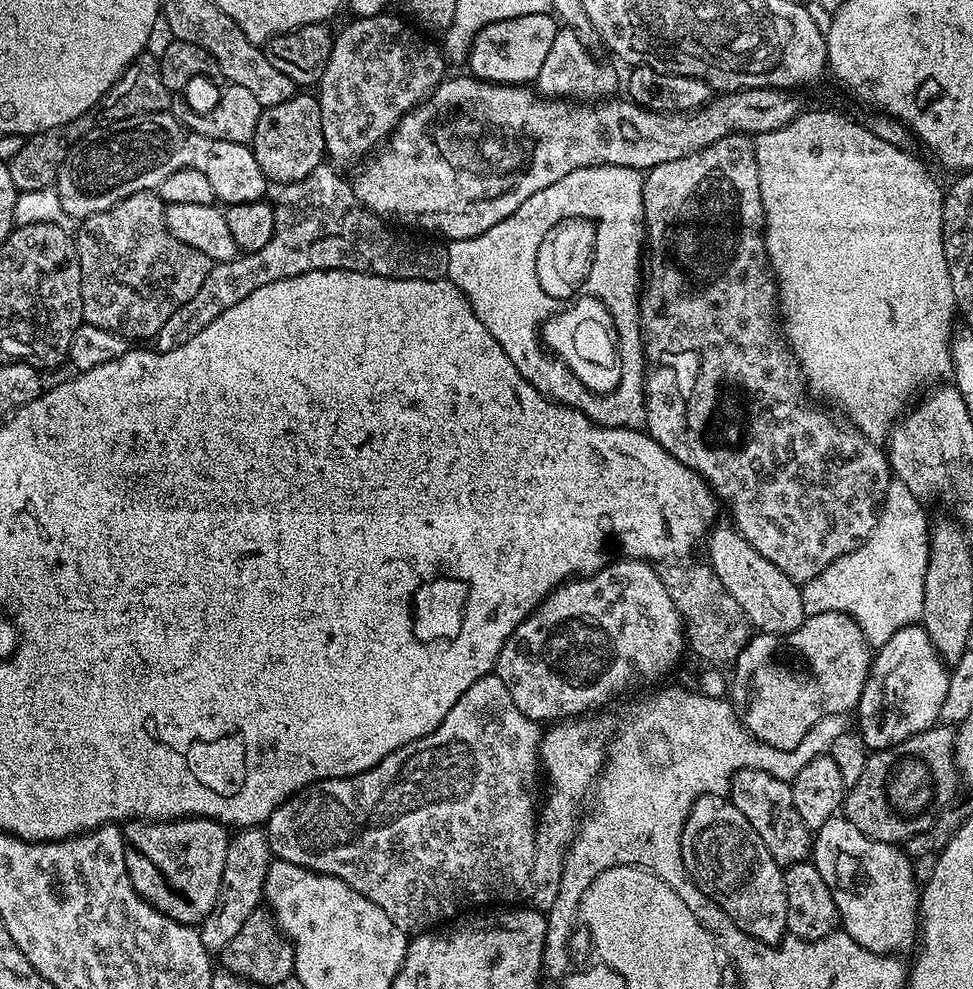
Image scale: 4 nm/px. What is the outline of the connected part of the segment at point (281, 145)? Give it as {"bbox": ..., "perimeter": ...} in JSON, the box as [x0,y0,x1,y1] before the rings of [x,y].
{"bbox":[250,94,326,185],"perimeter":[[[297,94],[286,102],[278,102],[278,106],[263,109],[250,147],[254,158],[258,158],[258,166],[262,166],[262,174],[273,185],[293,184],[306,178],[326,160],[319,99],[315,95]]]}

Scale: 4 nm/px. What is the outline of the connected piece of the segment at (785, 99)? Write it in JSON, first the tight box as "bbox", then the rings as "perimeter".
{"bbox":[350,74,802,242],"perimeter":[[[471,74],[463,75],[441,80],[427,98],[401,118],[378,151],[365,155],[350,175],[354,194],[373,214],[381,218],[393,216],[408,228],[437,232],[448,242],[474,238],[490,230],[490,226],[498,226],[498,222],[510,218],[526,198],[534,198],[538,190],[554,186],[554,182],[579,168],[609,164],[647,170],[662,166],[662,162],[674,162],[674,158],[686,158],[686,154],[694,154],[718,142],[718,138],[784,128],[802,112],[802,106],[792,97],[795,95],[783,88],[726,92],[694,112],[651,112],[627,98],[580,102],[577,108],[571,108],[568,105],[571,103],[560,98],[545,98],[528,86],[491,84]]]}

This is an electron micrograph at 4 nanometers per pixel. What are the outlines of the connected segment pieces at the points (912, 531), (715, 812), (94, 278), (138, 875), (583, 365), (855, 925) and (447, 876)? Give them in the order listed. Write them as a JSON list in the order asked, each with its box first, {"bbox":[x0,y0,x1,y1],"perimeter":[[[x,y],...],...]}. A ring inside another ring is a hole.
[{"bbox":[800,479,930,646],"perimeter":[[[892,479],[888,483],[886,490],[886,498],[883,506],[880,507],[880,517],[874,526],[874,530],[870,534],[870,538],[866,538],[853,552],[848,552],[842,558],[838,558],[822,572],[809,580],[807,584],[800,589],[802,594],[802,606],[804,607],[805,617],[813,616],[814,614],[822,614],[823,612],[844,612],[847,616],[851,616],[856,621],[856,625],[862,630],[865,640],[869,645],[879,646],[890,642],[890,638],[898,630],[902,630],[911,624],[920,624],[922,620],[922,602],[924,601],[924,587],[926,586],[926,566],[930,558],[930,542],[928,541],[928,533],[930,531],[930,516],[924,513],[925,505],[914,494],[910,494],[910,486],[906,486],[898,479]]]},{"bbox":[682,796,786,944],"perimeter":[[[700,796],[682,826],[682,862],[688,877],[704,896],[709,896],[728,917],[758,942],[779,944],[785,939],[786,890],[784,868],[766,850],[758,830],[738,814],[731,799]]]},{"bbox":[75,191,213,342],"perimeter":[[[155,191],[130,194],[122,202],[105,212],[79,221],[75,229],[78,262],[82,270],[82,310],[85,321],[102,330],[110,330],[129,342],[148,342],[166,326],[166,318],[178,310],[194,294],[198,286],[206,282],[206,274],[213,261],[202,250],[194,250],[186,242],[180,242],[166,226],[165,203]]]},{"bbox":[122,816,229,926],"perimeter":[[[190,816],[163,822],[130,820],[122,831],[126,870],[137,894],[174,922],[199,926],[218,898],[229,829],[218,820]]]},{"bbox":[542,296,622,394],"perimeter":[[[581,296],[561,307],[542,325],[542,340],[547,351],[567,366],[572,375],[590,392],[611,394],[620,381],[622,357],[608,308],[593,296]],[[582,346],[598,346],[601,350],[582,350]]]},{"bbox":[810,814,921,956],"perimeter":[[[837,814],[826,826],[815,829],[810,860],[834,894],[842,931],[858,946],[887,956],[917,943],[921,889],[912,873],[913,861],[903,847],[878,842]]]},{"bbox":[266,674,542,934],"perimeter":[[[489,674],[478,678],[474,682],[474,686],[470,686],[470,690],[466,690],[466,694],[462,694],[462,698],[458,698],[458,702],[454,702],[454,706],[450,710],[450,714],[446,714],[446,718],[442,718],[442,722],[430,734],[426,734],[422,738],[418,738],[414,742],[410,742],[406,746],[402,746],[398,750],[394,750],[386,758],[382,758],[382,762],[378,762],[370,770],[359,772],[353,776],[339,776],[338,778],[330,778],[329,780],[318,780],[315,784],[308,785],[301,792],[295,792],[293,796],[289,796],[283,804],[280,804],[274,810],[274,814],[266,822],[266,831],[268,834],[268,847],[271,848],[273,857],[286,862],[294,862],[294,866],[302,866],[309,868],[315,872],[321,872],[327,876],[334,878],[342,878],[342,882],[346,882],[350,886],[354,886],[354,890],[358,890],[358,894],[362,894],[366,898],[370,898],[370,902],[374,902],[374,906],[382,906],[382,910],[386,910],[386,914],[390,914],[390,922],[394,922],[394,926],[398,926],[402,931],[409,934],[419,934],[443,925],[445,922],[451,921],[453,918],[461,915],[465,910],[480,910],[485,906],[516,906],[521,903],[520,900],[529,895],[532,891],[532,871],[534,870],[534,850],[536,849],[536,821],[538,819],[538,796],[536,800],[536,768],[538,772],[538,761],[540,759],[540,737],[542,728],[539,723],[530,718],[526,718],[526,714],[522,714],[522,710],[518,710],[518,706],[514,706],[514,698],[510,698],[510,690],[506,690],[506,686],[502,686],[502,678],[498,678],[495,674]]]}]

